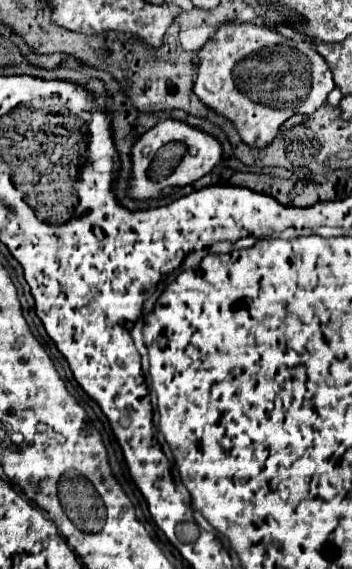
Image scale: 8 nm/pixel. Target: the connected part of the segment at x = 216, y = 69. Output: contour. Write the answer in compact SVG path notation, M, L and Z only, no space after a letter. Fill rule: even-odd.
M223 23L217 33L199 49L197 57L199 61L193 93L205 107L229 119L245 145L257 149L267 147L277 137L277 131L289 117L297 113L309 115L317 111L335 87L329 65L307 41L303 41L301 37L285 37L269 27L257 27L251 23Z

